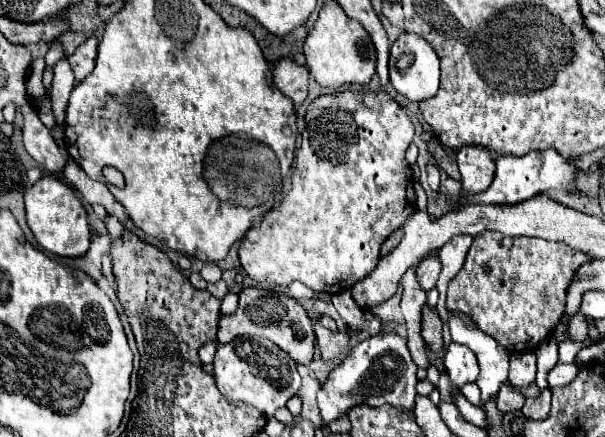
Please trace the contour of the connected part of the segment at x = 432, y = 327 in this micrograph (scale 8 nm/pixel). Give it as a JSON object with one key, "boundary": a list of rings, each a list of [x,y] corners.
{"boundary":[[[426,304],[422,307],[422,338],[432,351],[442,357],[442,328],[443,323],[437,309],[429,308]]]}

